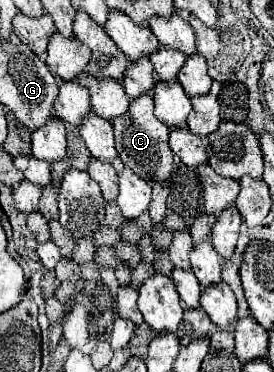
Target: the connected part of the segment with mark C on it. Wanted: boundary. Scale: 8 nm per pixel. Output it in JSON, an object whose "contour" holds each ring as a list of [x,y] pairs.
{"contour":[[[152,91],[134,99],[130,103],[130,109],[126,111],[126,115],[114,119],[112,125],[114,125],[114,137],[116,137],[116,151],[118,151],[118,155],[126,167],[136,171],[136,175],[146,179],[148,183],[166,181],[170,177],[170,173],[174,169],[174,165],[172,165],[174,153],[168,147],[170,129],[154,117]]]}

